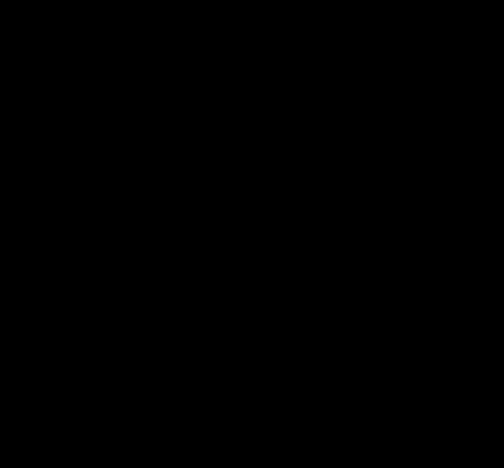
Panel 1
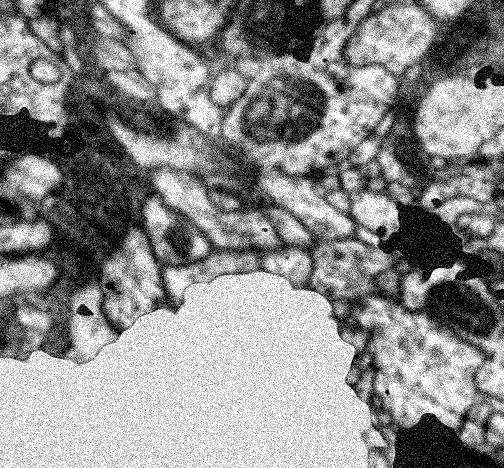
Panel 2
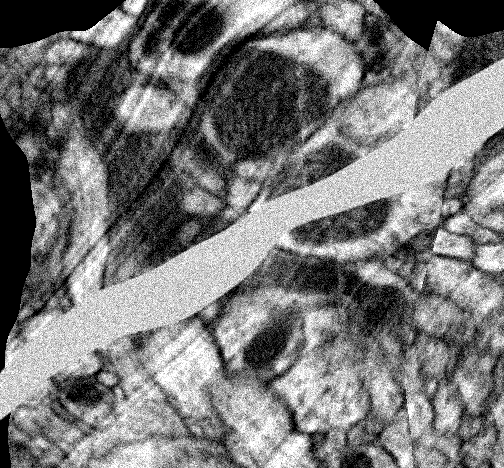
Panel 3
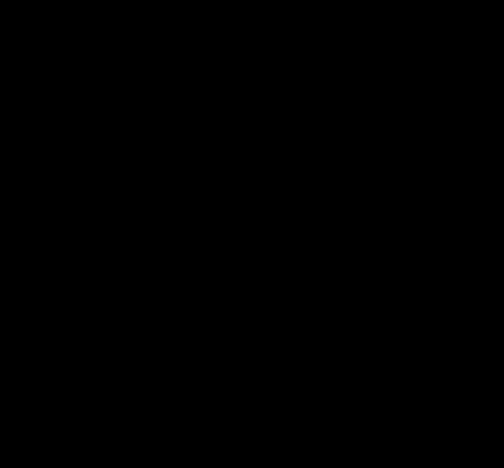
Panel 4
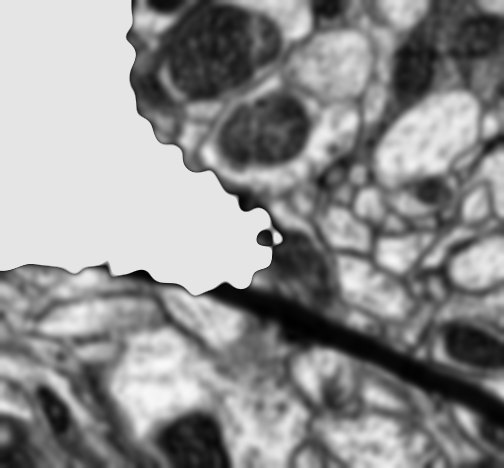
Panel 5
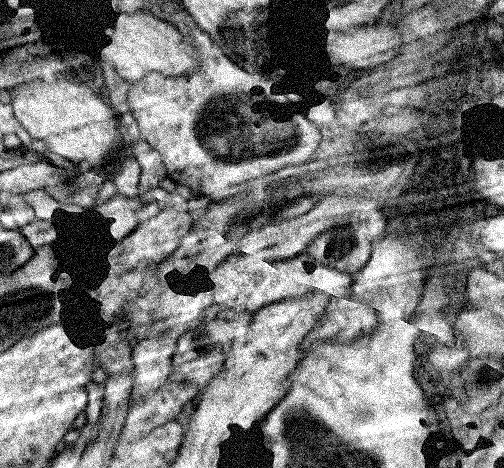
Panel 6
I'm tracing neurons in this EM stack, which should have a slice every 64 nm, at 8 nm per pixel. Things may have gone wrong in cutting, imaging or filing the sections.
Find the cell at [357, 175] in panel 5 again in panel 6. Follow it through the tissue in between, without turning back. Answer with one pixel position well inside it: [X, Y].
[146, 182]

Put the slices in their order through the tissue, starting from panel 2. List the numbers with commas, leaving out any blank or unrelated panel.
2, 6, 3, 5

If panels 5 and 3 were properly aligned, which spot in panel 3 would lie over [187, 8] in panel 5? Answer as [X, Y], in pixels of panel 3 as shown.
[216, 49]

